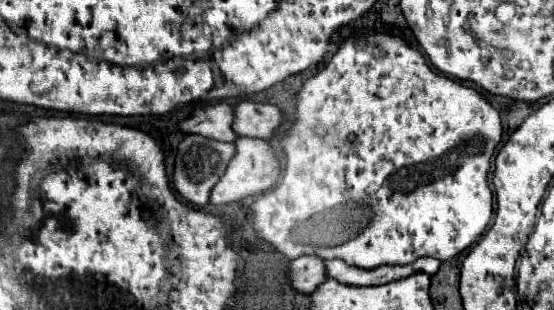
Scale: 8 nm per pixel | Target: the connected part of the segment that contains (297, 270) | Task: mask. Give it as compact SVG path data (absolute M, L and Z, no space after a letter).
M301 256L289 262L289 282L301 294L311 294L325 280L325 264L317 256Z

